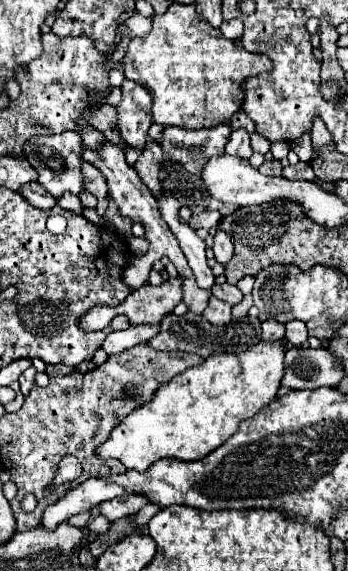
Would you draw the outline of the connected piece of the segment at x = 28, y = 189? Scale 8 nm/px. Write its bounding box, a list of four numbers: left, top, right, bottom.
[19,182,57,210]

